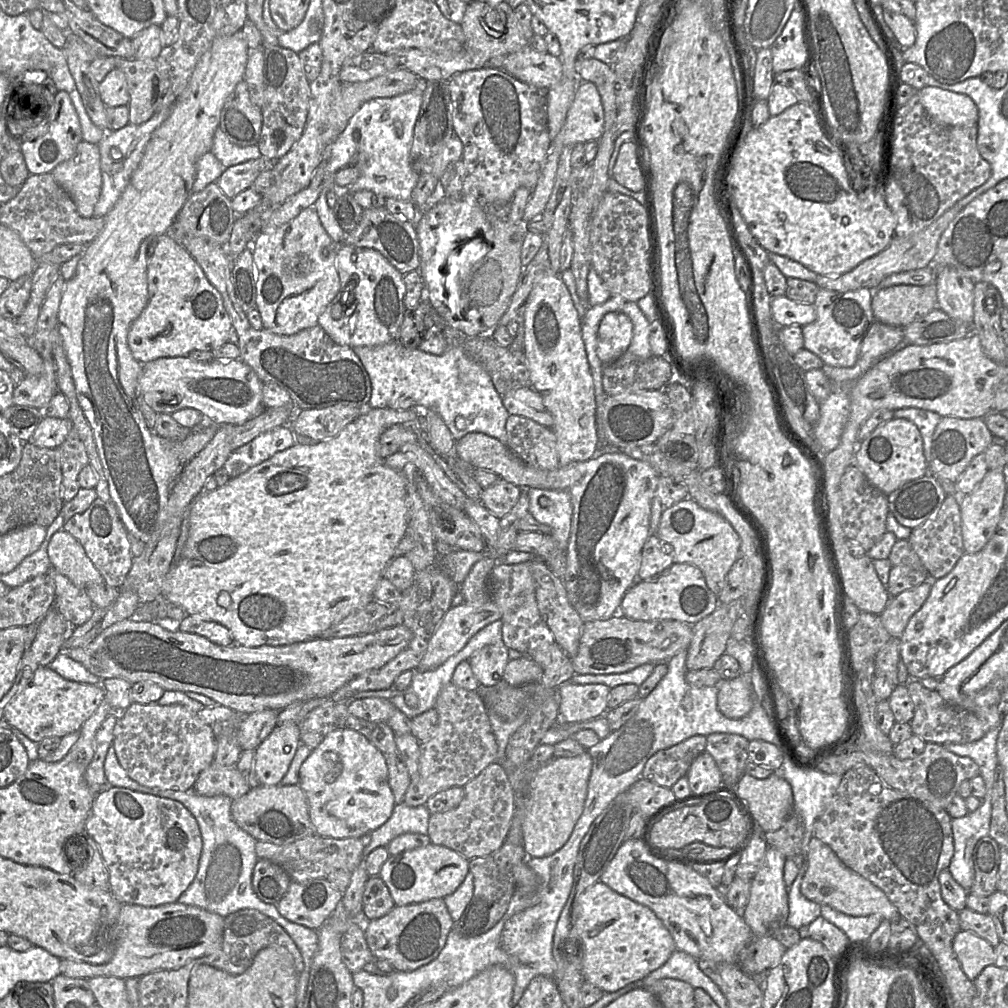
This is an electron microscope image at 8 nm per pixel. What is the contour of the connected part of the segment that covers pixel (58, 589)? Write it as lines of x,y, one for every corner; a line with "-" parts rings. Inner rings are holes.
51,569
48,572
55,583
54,607
70,624
71,628
84,625
95,612
86,589
75,586
67,577

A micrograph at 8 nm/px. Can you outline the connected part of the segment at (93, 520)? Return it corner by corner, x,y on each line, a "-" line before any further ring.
97,497
86,511
67,520
63,529
80,542
104,581
111,587
120,588
132,567
133,556
128,532
114,503
105,502

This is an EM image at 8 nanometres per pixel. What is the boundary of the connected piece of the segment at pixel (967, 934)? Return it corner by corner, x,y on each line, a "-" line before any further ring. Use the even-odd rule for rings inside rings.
969,930
959,931
953,940
953,951
965,975
974,981
982,970
995,965
995,948
984,938

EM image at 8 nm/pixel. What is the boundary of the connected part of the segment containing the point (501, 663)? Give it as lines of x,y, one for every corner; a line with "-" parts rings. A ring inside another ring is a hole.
503,643
486,645
469,659
471,670
482,686
495,686
502,681
509,660
509,648

